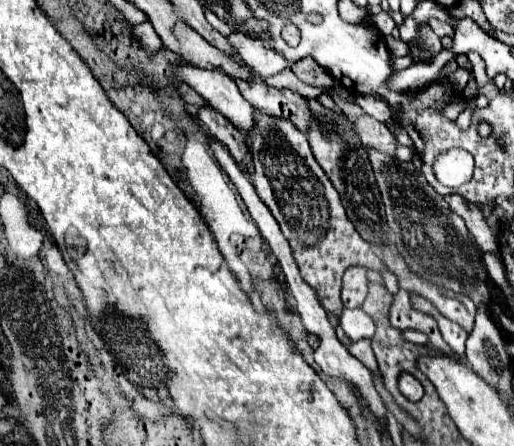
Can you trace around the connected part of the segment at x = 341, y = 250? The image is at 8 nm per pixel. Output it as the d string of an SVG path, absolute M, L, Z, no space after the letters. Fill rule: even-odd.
M254 111L256 125L250 131L250 151L254 157L254 171L248 173L260 199L268 205L274 219L280 223L284 237L288 239L298 271L302 279L316 291L318 301L328 313L340 317L340 281L348 267L362 265L374 269L382 275L384 285L394 295L398 291L398 277L386 271L382 259L378 259L376 249L366 243L354 225L348 221L346 211L340 203L338 191L334 191L330 179L316 163L308 139L290 121L266 115L264 111Z

